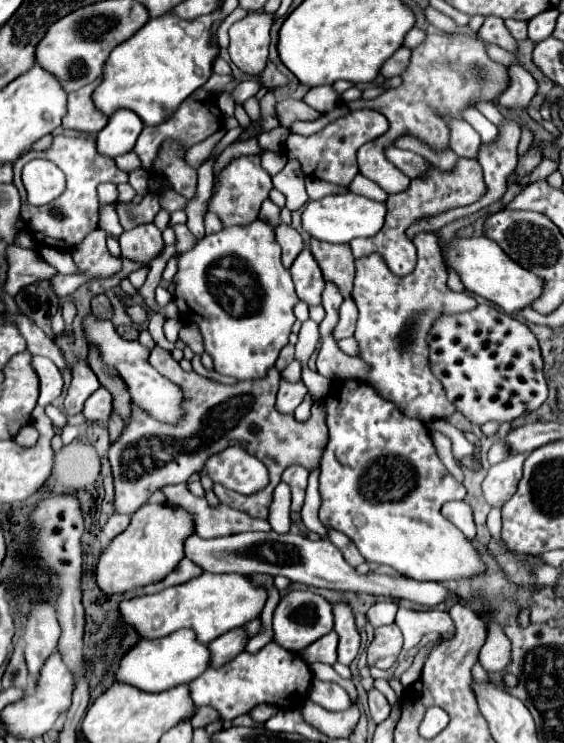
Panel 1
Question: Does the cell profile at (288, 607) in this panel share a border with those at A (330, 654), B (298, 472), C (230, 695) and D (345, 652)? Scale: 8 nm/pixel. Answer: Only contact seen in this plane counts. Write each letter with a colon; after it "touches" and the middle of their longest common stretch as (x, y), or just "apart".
A: touches (316, 640)
B: apart
C: touches (284, 648)
D: touches (333, 617)

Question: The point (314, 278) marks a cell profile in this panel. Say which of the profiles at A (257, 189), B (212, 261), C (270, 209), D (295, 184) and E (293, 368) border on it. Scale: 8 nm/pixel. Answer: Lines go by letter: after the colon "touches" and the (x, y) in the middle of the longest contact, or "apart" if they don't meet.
A: apart
B: touches (293, 284)
C: apart
D: apart
E: apart

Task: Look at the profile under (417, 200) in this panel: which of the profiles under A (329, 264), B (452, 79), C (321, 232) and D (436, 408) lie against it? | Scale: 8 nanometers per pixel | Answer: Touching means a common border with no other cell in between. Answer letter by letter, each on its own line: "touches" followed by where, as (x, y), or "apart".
A: touches (351, 251)
B: touches (401, 191)
C: touches (378, 231)
D: touches (389, 266)

